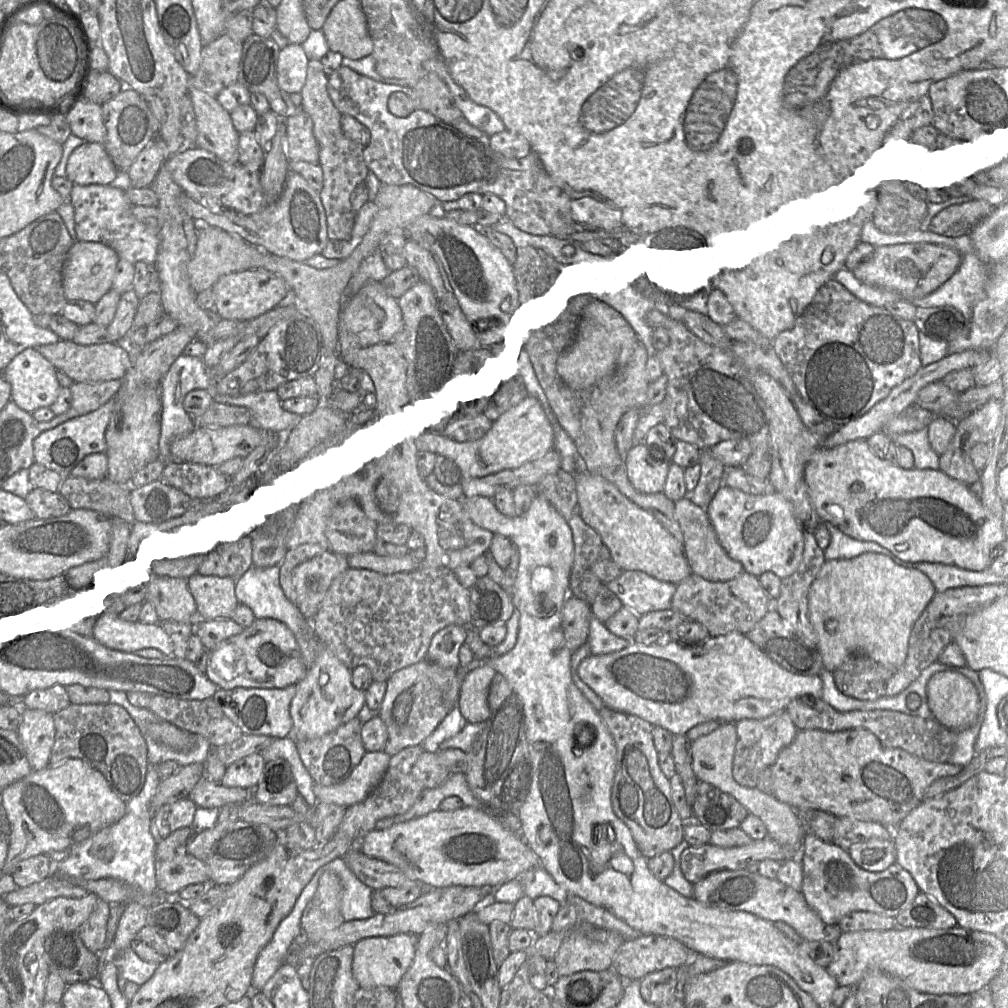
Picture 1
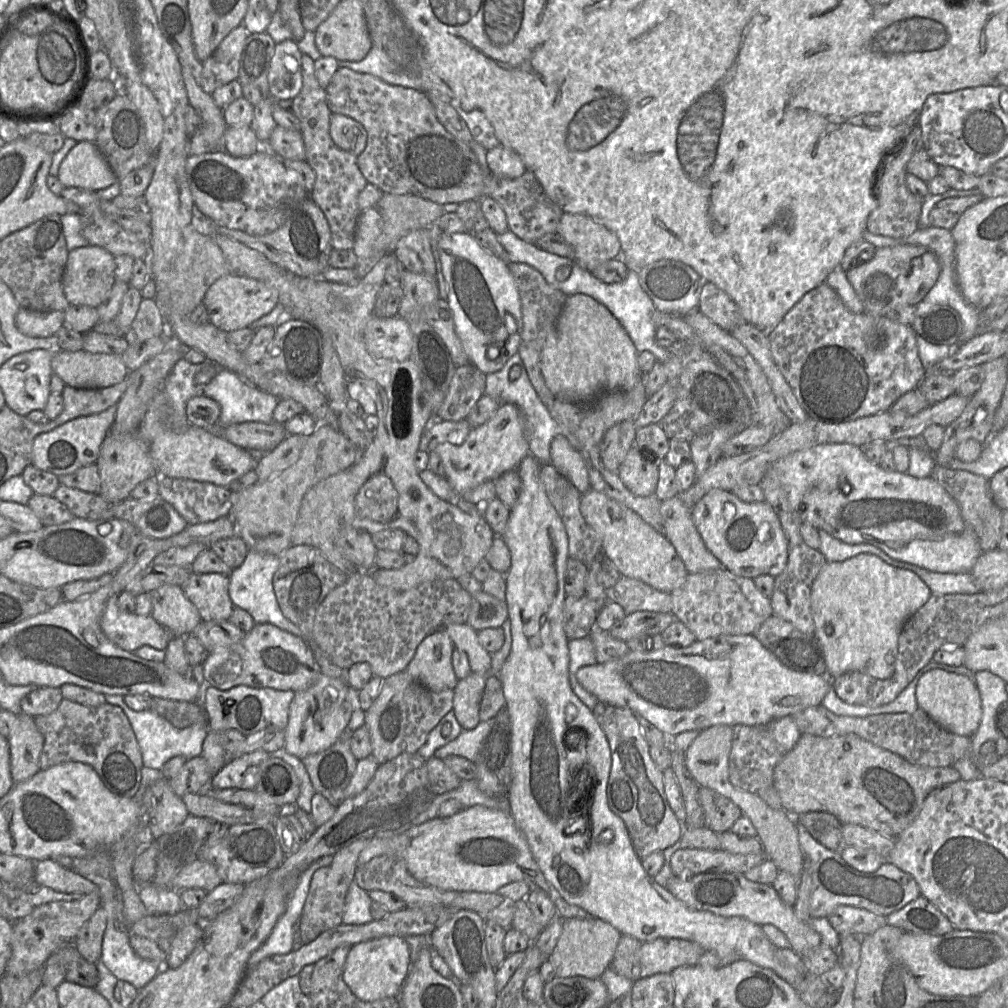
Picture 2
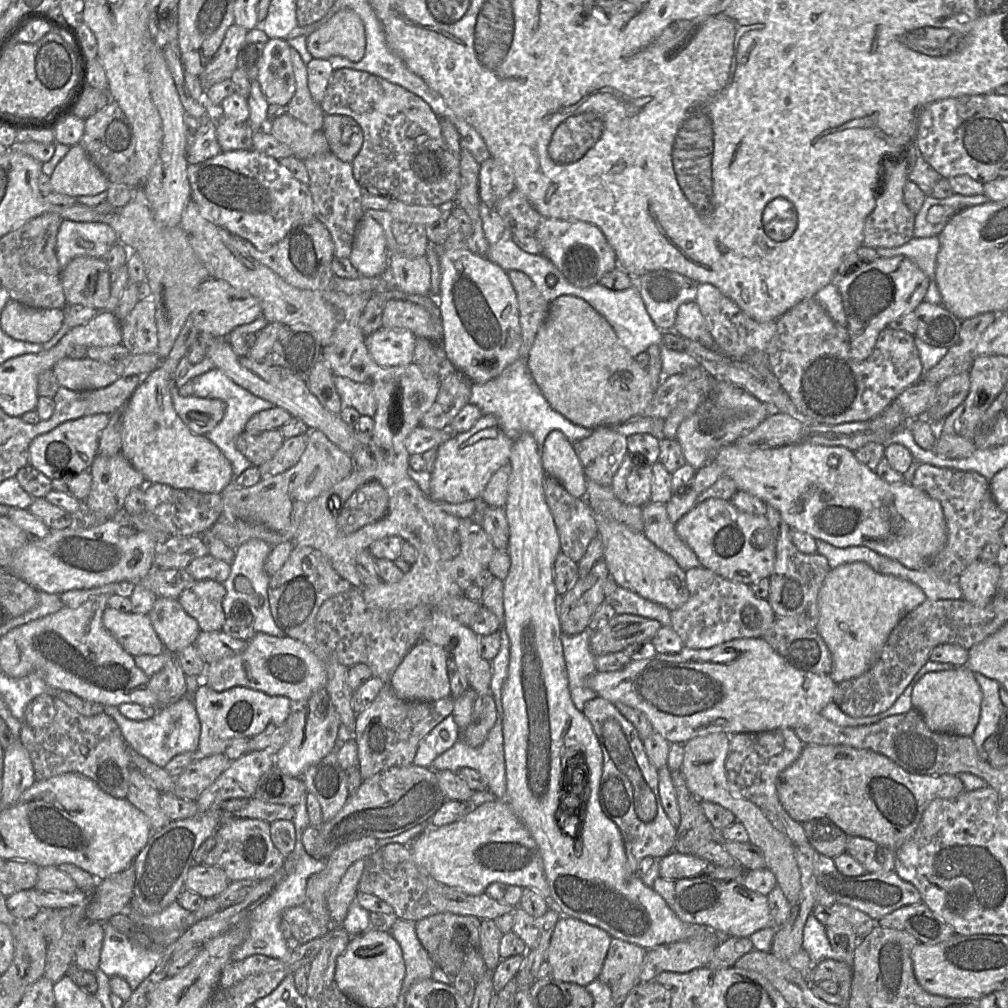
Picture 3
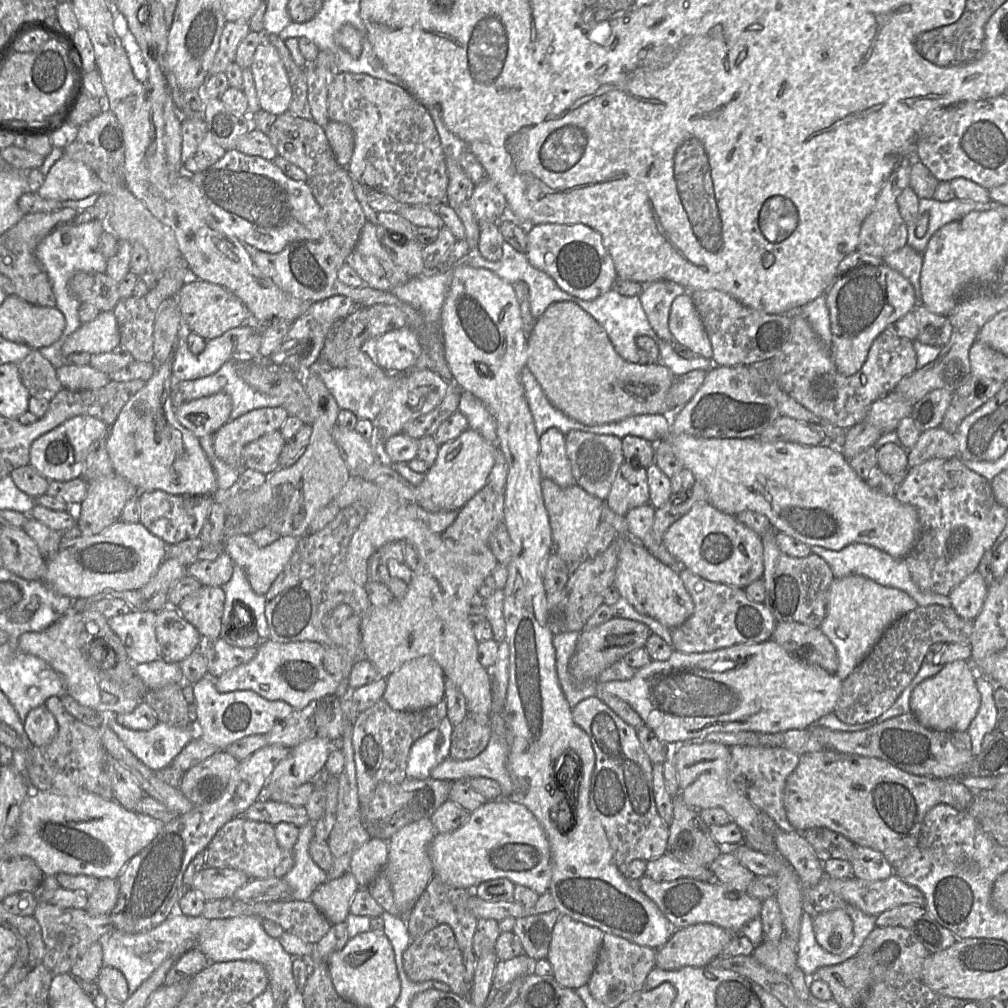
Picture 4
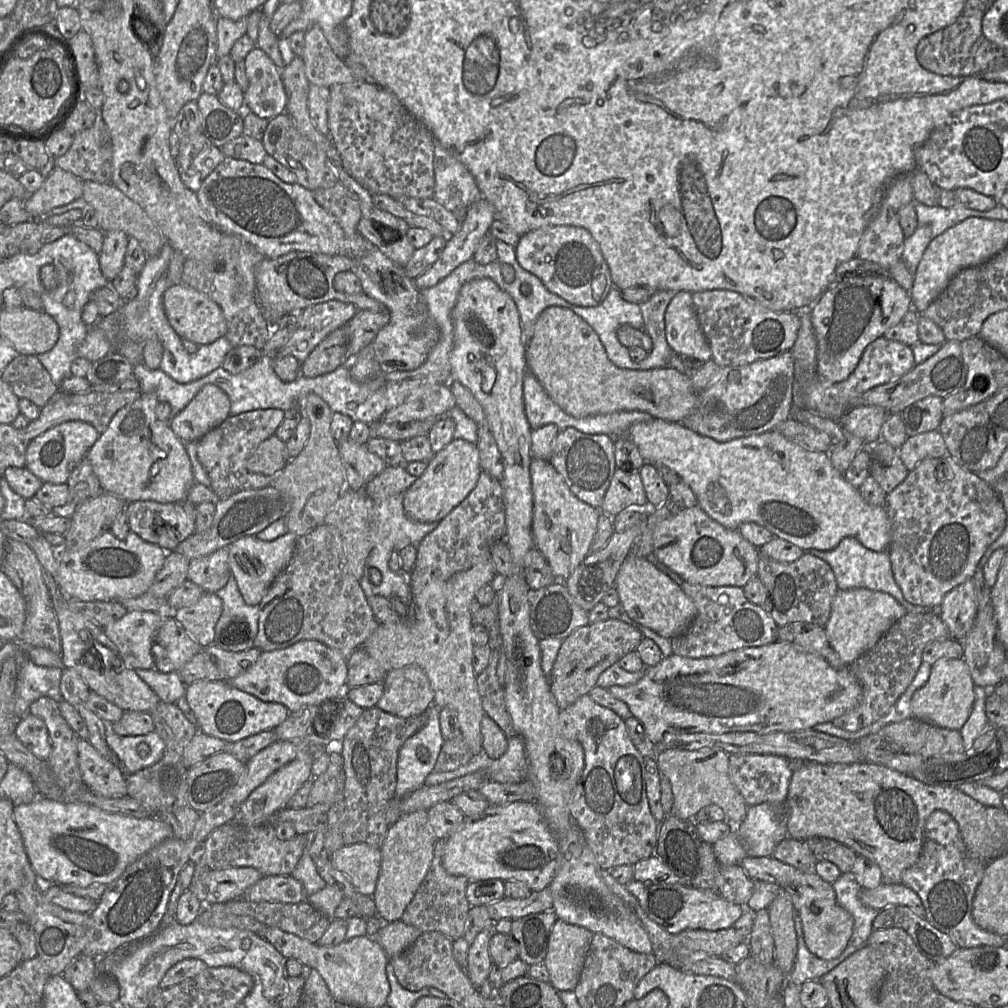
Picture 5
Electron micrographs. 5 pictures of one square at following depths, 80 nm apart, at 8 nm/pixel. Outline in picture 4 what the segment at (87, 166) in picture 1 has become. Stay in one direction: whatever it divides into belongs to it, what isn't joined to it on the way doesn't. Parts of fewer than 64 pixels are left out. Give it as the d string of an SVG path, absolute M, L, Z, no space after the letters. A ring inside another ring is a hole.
M63 155L52 166L45 178L44 184L37 191L37 193L44 199L65 202L69 200L84 199L95 193L102 193L103 189L104 184L102 184L102 182L83 162L70 159L66 155Z

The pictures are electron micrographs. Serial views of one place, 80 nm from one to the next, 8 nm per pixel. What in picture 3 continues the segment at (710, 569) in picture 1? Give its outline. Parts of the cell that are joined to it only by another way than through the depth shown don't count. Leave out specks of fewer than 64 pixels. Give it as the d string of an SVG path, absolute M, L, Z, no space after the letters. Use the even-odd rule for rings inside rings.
M652 503L642 507L643 534L660 550L675 559L685 572L701 564L693 550L680 539L667 514L666 503Z

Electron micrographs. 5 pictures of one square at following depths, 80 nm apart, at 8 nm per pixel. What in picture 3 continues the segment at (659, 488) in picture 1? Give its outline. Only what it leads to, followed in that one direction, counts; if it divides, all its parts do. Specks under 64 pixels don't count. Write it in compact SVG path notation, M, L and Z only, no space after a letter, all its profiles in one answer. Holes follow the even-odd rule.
M626 454L612 481L615 496L625 504L643 507L651 502L653 472L652 466L645 464L640 454ZM634 460L644 464L639 466Z

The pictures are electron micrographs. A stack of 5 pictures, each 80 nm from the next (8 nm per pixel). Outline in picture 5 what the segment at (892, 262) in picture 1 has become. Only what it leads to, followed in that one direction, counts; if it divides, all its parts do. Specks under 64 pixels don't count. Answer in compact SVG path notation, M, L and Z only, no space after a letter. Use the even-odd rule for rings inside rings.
M869 274L833 282L809 308L817 343L817 377L827 383L846 380L866 347L911 309L910 293L890 276Z

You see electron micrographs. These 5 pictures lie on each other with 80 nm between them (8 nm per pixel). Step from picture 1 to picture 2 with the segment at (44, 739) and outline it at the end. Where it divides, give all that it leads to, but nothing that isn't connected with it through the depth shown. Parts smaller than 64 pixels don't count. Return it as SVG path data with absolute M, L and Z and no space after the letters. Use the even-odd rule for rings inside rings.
M23 712L17 715L15 729L8 738L11 776L15 784L24 782L40 771L40 755L44 737L34 717Z

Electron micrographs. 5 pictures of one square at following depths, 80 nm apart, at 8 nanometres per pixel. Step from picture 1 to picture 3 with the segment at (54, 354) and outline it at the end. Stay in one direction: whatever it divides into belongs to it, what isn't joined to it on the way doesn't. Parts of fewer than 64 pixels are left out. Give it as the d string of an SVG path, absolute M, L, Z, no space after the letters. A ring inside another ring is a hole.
M65 357L55 364L53 371L60 386L74 391L104 388L119 379L113 366L89 357Z

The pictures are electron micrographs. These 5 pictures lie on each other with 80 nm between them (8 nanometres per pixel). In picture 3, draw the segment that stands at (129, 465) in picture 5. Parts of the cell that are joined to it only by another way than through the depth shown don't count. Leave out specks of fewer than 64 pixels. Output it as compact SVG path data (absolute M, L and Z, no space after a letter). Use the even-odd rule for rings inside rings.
M189 317L179 331L169 354L147 376L124 405L120 453L144 476L146 484L162 483L177 489L221 493L234 481L232 465L207 435L193 433L173 406L174 374L199 330Z

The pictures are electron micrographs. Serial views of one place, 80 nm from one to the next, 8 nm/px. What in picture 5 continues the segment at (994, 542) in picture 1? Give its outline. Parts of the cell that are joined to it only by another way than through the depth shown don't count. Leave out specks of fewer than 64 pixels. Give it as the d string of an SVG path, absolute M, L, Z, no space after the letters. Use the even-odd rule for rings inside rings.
M655 418L633 425L623 437L628 437L636 445L645 463L661 464L675 471L695 494L698 506L726 529L739 530L741 524L754 522L805 552L810 549L832 550L845 537L853 537L875 552L887 552L889 548L891 524L886 509L867 504L859 490L833 467L829 452L806 450L776 430L718 442L693 432L681 423Z

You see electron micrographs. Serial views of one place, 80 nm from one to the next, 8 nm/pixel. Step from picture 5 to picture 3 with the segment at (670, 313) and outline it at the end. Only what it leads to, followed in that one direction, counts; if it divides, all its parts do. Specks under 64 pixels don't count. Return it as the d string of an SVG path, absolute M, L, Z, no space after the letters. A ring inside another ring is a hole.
M696 301L685 302L676 313L674 330L679 335L697 341L704 347L716 350L716 345Z

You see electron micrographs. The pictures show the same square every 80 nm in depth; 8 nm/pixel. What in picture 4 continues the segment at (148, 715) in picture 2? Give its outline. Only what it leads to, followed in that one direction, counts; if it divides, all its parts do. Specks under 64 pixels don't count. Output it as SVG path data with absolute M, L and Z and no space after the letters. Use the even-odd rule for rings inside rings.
M106 715L107 724L123 744L154 771L171 765L183 748L197 737L197 726L178 727L158 722L150 730L132 730L120 725L115 715Z

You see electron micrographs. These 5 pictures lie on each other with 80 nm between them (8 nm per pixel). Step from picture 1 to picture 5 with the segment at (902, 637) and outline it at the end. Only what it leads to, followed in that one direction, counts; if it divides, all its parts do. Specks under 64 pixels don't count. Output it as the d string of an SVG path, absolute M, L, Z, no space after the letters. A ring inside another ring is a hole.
M865 588L839 590L833 599L830 618L824 626L828 641L846 666L871 650L906 609L891 595Z

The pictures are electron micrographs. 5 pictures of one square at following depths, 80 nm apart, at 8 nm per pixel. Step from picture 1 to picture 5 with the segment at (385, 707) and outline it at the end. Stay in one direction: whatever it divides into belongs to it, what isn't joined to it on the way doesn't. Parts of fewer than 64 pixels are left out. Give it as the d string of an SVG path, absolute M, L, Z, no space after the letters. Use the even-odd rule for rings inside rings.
M374 706L364 710L343 739L341 756L345 773L345 810L340 818L344 846L366 843L382 847L387 833L387 805L395 795L398 752L403 743L427 722L426 713L401 718Z

